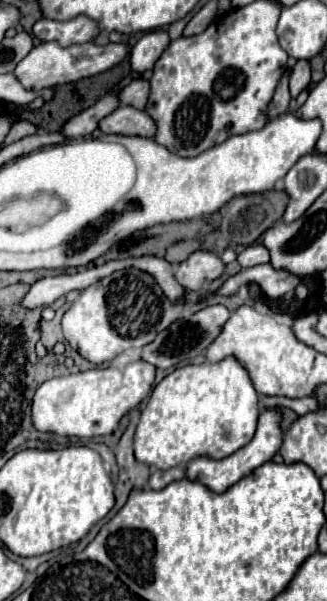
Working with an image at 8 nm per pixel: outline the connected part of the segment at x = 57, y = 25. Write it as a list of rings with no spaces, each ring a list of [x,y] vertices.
[[[75,17],[69,21],[41,19],[33,27],[33,35],[41,41],[57,41],[61,47],[93,41],[99,35],[99,23],[89,17]]]

